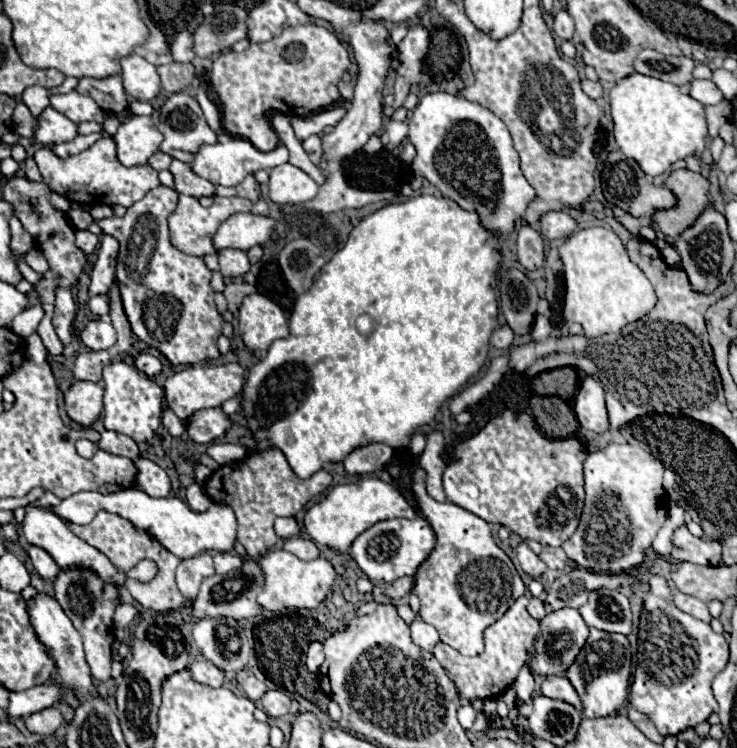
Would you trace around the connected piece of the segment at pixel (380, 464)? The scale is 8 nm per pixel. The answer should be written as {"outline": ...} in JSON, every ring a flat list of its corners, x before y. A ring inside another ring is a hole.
{"outline":[[368,444,362,448,356,448,348,458,344,460,344,470,350,476,366,476,376,470,382,470,394,456,394,450,386,444]]}

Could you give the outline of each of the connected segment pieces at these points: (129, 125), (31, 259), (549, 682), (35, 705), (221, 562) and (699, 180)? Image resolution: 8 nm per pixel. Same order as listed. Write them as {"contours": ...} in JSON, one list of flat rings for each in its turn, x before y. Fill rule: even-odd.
{"contours":[[[130,116,128,122,118,126,114,142,118,146,118,160,124,166,138,166,158,152,162,134,156,130,152,116]],[[30,248,28,252,26,252,26,264,34,270,34,272,38,272,38,274,44,274,46,270,48,270,48,264,46,264,46,260,44,260,44,256,42,256,42,252,38,250,38,248]],[[564,676,544,678,544,682,542,682,542,694,552,698,552,700,562,700,562,702,574,704,574,708,578,708,578,712,582,712,582,700,578,700,578,694,576,694,574,686]],[[42,684,42,686,22,690,22,692,10,692,8,714,12,718,26,718,34,712,50,708,58,700,60,700,60,688,54,684,50,684,50,686]],[[234,550,230,552,217,552,213,557,216,574,222,576,226,576,226,574,230,574,234,570,239,570,242,562,242,557]],[[674,170,666,178,664,186,674,192,678,202,674,208,658,210,650,218,656,230,670,238,676,238,680,236,680,232,692,226,702,210,712,202,708,192,708,180,702,174,690,170]]]}

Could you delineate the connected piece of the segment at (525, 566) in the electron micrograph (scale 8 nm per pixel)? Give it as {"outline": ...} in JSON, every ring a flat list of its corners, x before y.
{"outline":[[520,542,520,546,518,546,518,562,520,562,520,568,528,574,528,576,532,576,532,578,540,578,544,572,546,572,546,564,524,544,524,542]]}

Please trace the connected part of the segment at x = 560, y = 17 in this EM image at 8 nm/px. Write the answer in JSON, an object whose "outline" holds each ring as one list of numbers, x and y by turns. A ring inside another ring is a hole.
{"outline":[[566,10,556,12,554,16,554,32,562,38,562,40,572,40,574,34,574,20]]}

